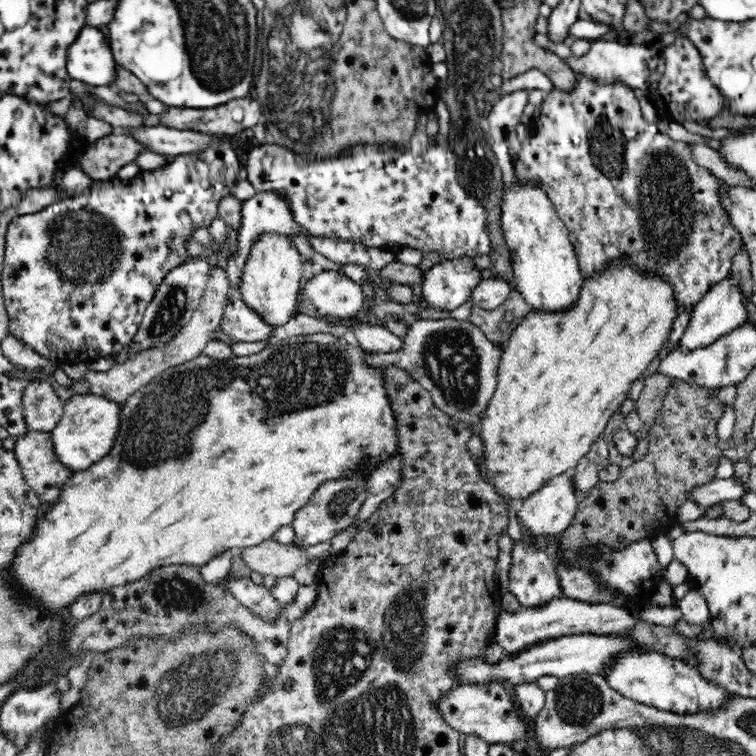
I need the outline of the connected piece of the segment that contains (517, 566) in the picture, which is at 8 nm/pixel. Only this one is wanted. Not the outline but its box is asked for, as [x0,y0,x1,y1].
[508,541,564,606]

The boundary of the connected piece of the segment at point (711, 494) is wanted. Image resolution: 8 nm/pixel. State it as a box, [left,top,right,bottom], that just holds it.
[687,477,750,510]

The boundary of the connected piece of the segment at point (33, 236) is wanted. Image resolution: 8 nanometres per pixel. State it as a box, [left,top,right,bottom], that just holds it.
[1,144,242,363]

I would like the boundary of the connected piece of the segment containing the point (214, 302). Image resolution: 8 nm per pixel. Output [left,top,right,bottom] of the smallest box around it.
[84,265,232,404]

